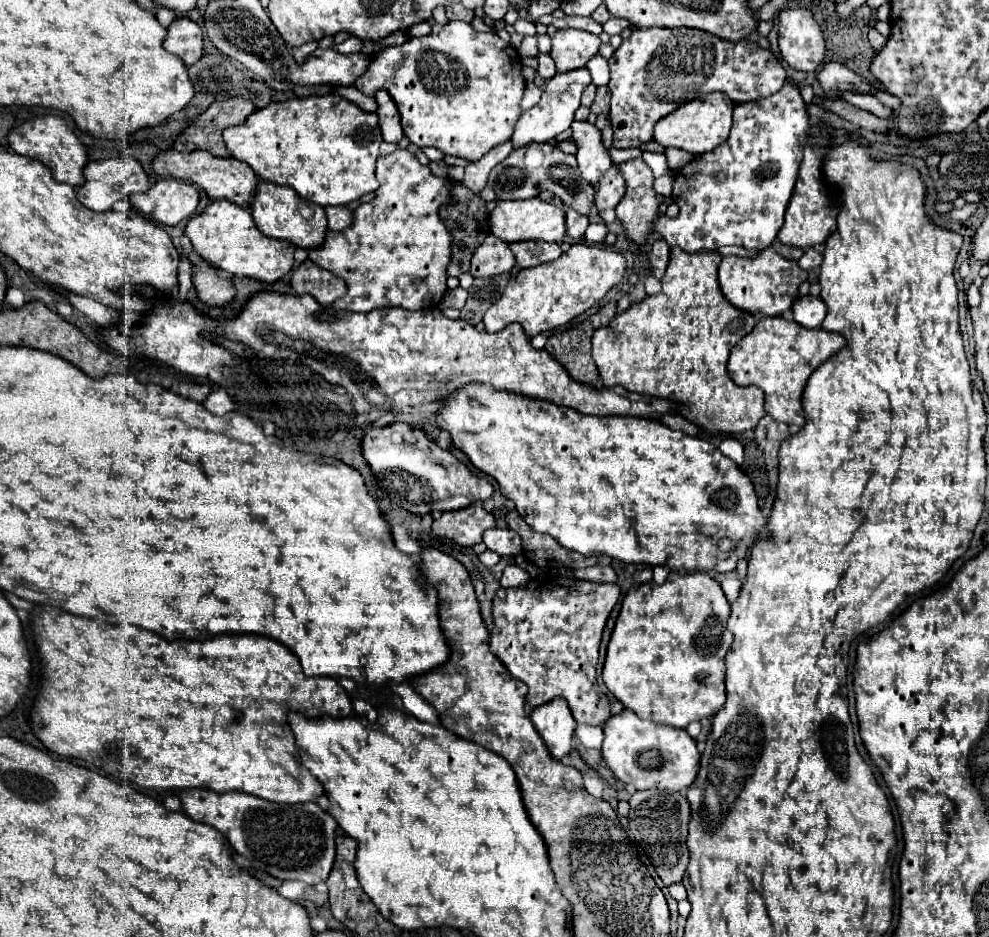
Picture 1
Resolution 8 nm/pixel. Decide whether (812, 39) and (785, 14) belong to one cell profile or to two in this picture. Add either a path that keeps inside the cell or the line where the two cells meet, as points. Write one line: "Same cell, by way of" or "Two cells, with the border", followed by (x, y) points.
Same cell, by way of (813, 38), (804, 33)

